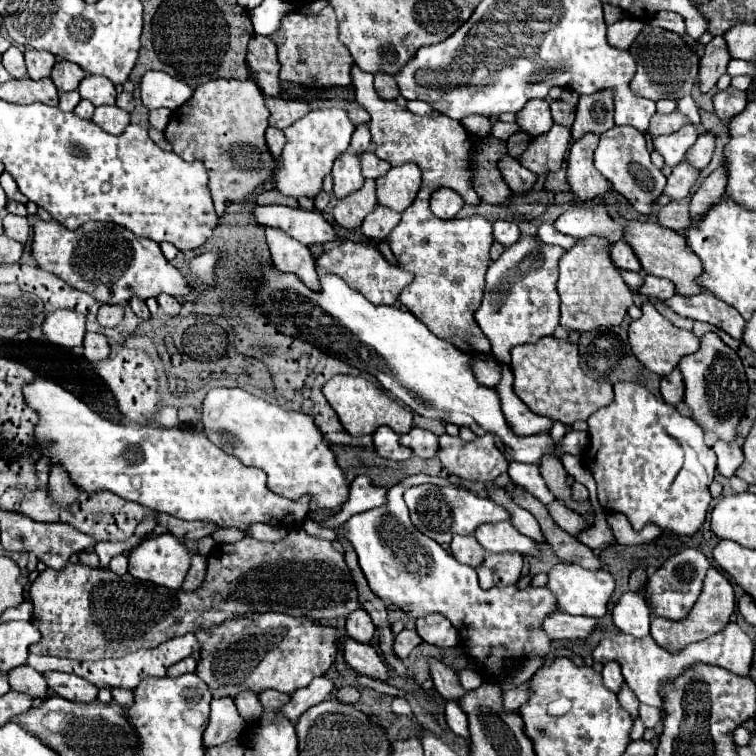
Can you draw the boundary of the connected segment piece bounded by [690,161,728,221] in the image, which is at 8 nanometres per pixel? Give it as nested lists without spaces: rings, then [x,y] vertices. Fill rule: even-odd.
[[[722,161],[700,185],[700,189],[694,193],[692,201],[690,201],[690,217],[692,221],[698,219],[698,215],[702,215],[714,201],[718,201],[724,191],[726,191],[726,183],[728,183],[728,171],[726,171],[726,163]]]

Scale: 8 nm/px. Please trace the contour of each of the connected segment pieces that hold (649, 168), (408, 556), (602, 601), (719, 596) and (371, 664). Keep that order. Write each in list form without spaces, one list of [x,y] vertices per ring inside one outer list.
[[[614,125],[606,133],[600,135],[600,143],[594,151],[594,165],[596,169],[610,181],[612,189],[620,195],[624,195],[638,213],[650,213],[650,203],[662,195],[662,189],[666,185],[666,177],[658,167],[652,165],[650,153],[646,149],[646,139],[644,135],[626,125]]]
[[[412,475],[408,481],[402,485],[394,485],[386,493],[386,503],[362,513],[352,515],[346,521],[346,539],[352,543],[360,569],[366,575],[366,581],[370,589],[384,601],[400,607],[402,611],[408,611],[412,619],[418,619],[428,613],[442,613],[446,615],[454,627],[460,631],[462,645],[466,647],[466,655],[472,657],[472,661],[478,665],[478,673],[484,675],[488,681],[500,681],[506,677],[512,669],[514,663],[506,663],[512,659],[522,659],[528,657],[530,653],[546,655],[548,651],[554,649],[554,641],[546,637],[546,633],[540,629],[540,623],[544,615],[550,615],[554,609],[554,597],[546,593],[544,587],[526,587],[526,589],[516,589],[512,587],[494,587],[490,591],[484,591],[478,587],[478,577],[476,571],[468,565],[458,563],[448,551],[444,551],[434,539],[422,535],[414,525],[410,525],[408,517],[408,507],[402,499],[402,493],[412,485],[412,483],[436,483],[434,477],[428,475]]]
[[[558,563],[548,571],[548,583],[546,589],[550,589],[556,597],[556,607],[562,613],[568,615],[584,615],[584,617],[604,617],[606,607],[610,601],[610,595],[614,591],[614,579],[604,569],[584,569],[576,563]]]
[[[710,567],[708,573],[706,573],[706,577],[704,577],[702,593],[700,593],[698,601],[694,603],[694,607],[690,609],[690,613],[682,621],[668,621],[664,617],[654,617],[652,619],[652,631],[650,631],[650,635],[668,653],[678,653],[686,645],[702,641],[702,639],[706,639],[706,637],[722,631],[722,627],[730,621],[732,613],[734,613],[734,591],[732,591],[732,585],[730,585],[730,581],[718,569]]]
[[[344,639],[342,655],[344,655],[344,661],[354,671],[360,671],[360,673],[364,673],[364,675],[368,675],[372,679],[380,679],[380,681],[388,679],[388,669],[382,663],[382,659],[376,655],[372,645],[358,643],[354,639]]]

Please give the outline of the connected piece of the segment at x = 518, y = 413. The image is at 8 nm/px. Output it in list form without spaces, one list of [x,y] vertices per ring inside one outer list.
[[[502,365],[502,379],[494,389],[500,395],[504,419],[518,437],[530,435],[530,425],[544,425],[544,417],[530,413],[530,409],[526,409],[526,405],[522,405],[522,401],[512,391],[512,373],[508,365]]]

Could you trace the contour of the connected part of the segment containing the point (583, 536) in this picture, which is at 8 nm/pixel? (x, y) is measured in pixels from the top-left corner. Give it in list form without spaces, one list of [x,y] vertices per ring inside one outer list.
[[[598,507],[598,517],[596,517],[594,525],[590,525],[582,533],[578,533],[578,541],[582,541],[584,545],[588,545],[594,551],[602,551],[614,543],[614,531],[606,523],[606,513],[600,511],[600,507]]]

